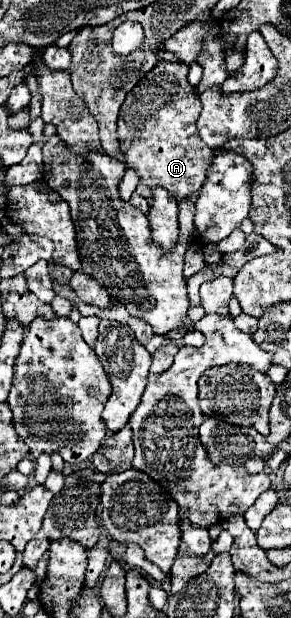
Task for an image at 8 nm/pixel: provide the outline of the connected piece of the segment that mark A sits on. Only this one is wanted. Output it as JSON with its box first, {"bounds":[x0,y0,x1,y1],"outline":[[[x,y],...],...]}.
{"bounds":[117,62,213,200],"outline":[[[159,62],[153,70],[149,70],[143,80],[127,94],[117,122],[117,138],[121,142],[121,150],[125,152],[125,166],[135,168],[139,172],[139,186],[137,194],[151,200],[153,188],[161,186],[169,190],[175,200],[191,198],[191,194],[199,192],[201,184],[205,182],[205,168],[209,168],[209,160],[213,158],[213,150],[205,146],[197,134],[197,118],[201,114],[201,100],[195,94],[195,88],[187,80],[189,66],[181,62]]]}

